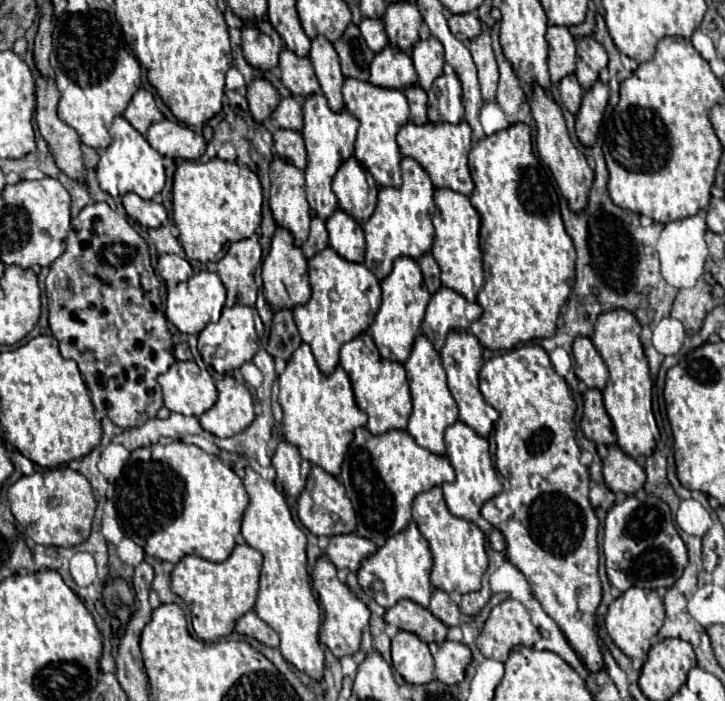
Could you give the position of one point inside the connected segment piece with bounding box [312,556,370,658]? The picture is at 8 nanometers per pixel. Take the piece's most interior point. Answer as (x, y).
(345, 616)

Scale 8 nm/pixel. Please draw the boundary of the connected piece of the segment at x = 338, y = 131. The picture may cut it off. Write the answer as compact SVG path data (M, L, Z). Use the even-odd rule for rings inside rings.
M312 94L302 102L302 116L304 116L302 136L304 136L306 152L308 152L308 166L306 166L308 204L316 216L326 220L338 208L338 198L332 190L332 178L338 166L354 154L358 120L352 112L348 112L348 108L342 108L340 112L330 110L322 94Z

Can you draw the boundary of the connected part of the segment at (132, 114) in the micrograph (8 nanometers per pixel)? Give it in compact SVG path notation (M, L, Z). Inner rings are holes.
M140 88L134 98L130 100L126 112L124 112L124 118L140 132L140 134L146 134L146 130L154 124L154 122L160 122L164 116L160 114L160 110L156 108L156 102L154 102L154 96L150 92L146 92L144 88Z

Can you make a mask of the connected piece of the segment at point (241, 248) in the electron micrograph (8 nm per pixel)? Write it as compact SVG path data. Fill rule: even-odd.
M246 238L230 246L228 254L218 262L218 276L228 292L226 306L256 304L258 286L254 282L254 272L260 266L260 262L262 248L256 238Z

